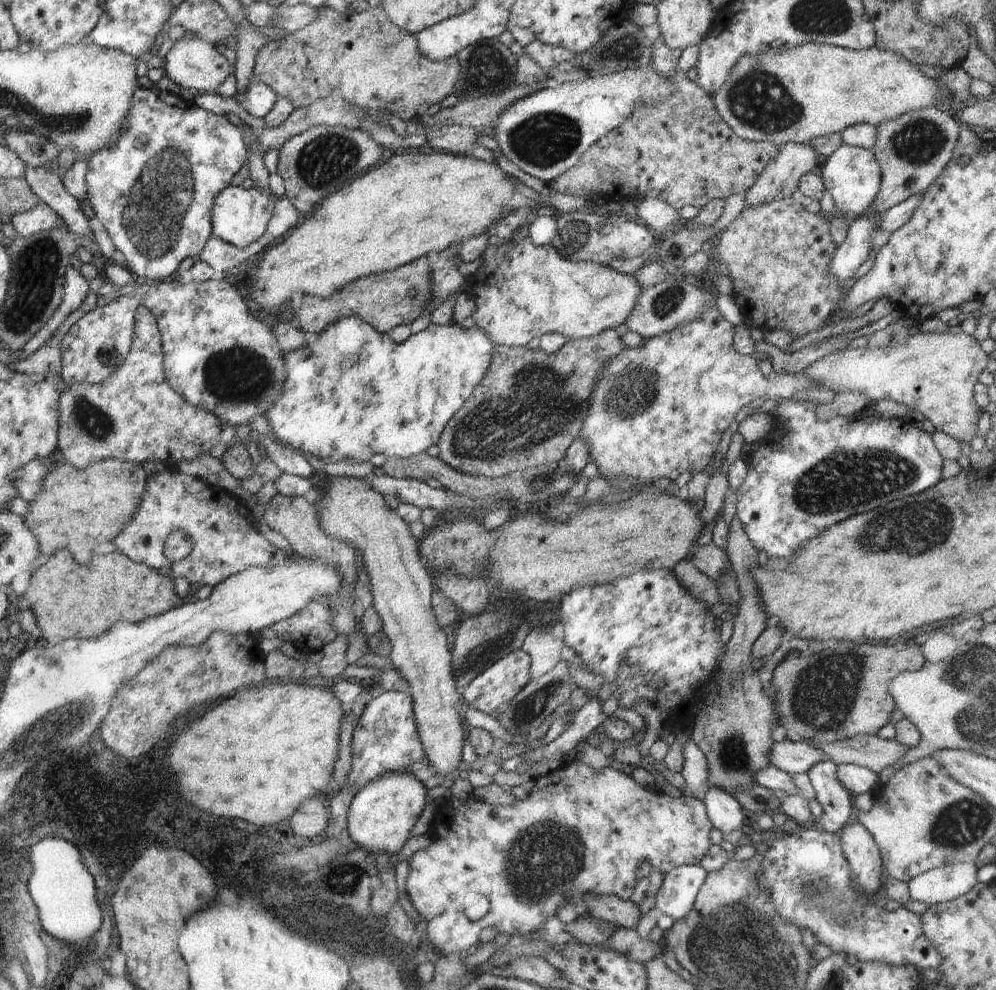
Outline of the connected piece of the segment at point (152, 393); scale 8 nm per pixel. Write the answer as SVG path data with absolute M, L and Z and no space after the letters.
M144 307L135 312L131 348L120 368L97 385L82 381L67 385L58 399L58 408L57 448L62 453L63 461L78 469L104 459L120 459L138 464L150 459L164 462L166 458L172 458L174 462L192 461L201 454L209 454L210 448L219 441L220 432L225 426L215 414L186 402L183 396L170 388L163 371L161 334L154 315Z

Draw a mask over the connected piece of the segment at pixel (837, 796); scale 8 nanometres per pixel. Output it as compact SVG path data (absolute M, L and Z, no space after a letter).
M830 760L811 766L807 774L824 814L811 828L836 835L854 820L853 796L838 782L837 766Z

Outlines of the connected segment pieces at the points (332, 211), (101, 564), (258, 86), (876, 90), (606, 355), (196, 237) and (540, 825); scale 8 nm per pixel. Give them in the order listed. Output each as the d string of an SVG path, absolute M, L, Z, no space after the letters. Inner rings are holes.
M410 149L405 152L396 152L389 154L376 167L363 173L359 178L354 179L350 184L342 187L338 192L328 195L318 204L314 216L304 217L298 226L294 227L288 236L282 240L278 240L276 244L264 250L258 259L255 259L257 264L256 274L252 276L252 288L243 288L245 298L253 310L278 310L278 307L290 299L292 292L300 291L304 295L314 295L320 298L330 296L335 290L343 287L346 283L352 282L354 279L367 277L368 275L378 274L382 271L389 271L395 268L410 264L419 258L426 257L430 252L440 254L442 251L456 245L464 244L471 238L484 235L488 228L498 220L502 219L500 214L502 210L512 211L513 207L524 202L519 193L516 192L516 186L508 178L508 175L498 167L498 164L476 159L472 154L455 155L452 153L434 153L421 154L416 149Z
M62 549L43 558L39 566L36 566L31 574L30 584L22 595L21 605L30 608L36 617L42 637L50 645L55 645L66 638L96 638L98 634L104 634L108 630L104 626L110 626L118 620L130 620L130 622L137 623L142 619L168 612L177 607L182 599L174 594L173 583L157 570L142 563L135 563L120 553L94 556L88 566L80 566L74 562L70 551L66 552Z
M250 81L248 86L235 96L238 104L252 114L264 118L274 106L277 94L265 84Z
M806 43L799 47L791 49L768 49L765 53L757 54L757 56L745 56L739 58L733 66L729 77L722 83L722 86L715 92L713 101L720 115L720 118L740 137L747 141L769 142L777 147L781 147L786 143L808 144L812 139L825 137L834 133L840 133L846 127L858 123L868 123L878 126L881 122L892 120L898 115L908 111L929 107L932 105L939 106L952 114L955 114L960 106L957 103L952 103L947 98L947 93L940 88L936 79L926 77L918 66L913 65L908 59L902 55L892 51L880 50L876 46L869 49L847 49L844 47L835 47L834 45Z
M614 329L603 330L600 334L592 335L591 337L584 337L581 339L568 340L552 354L546 354L542 349L530 349L526 347L511 347L508 345L494 345L493 353L491 354L490 364L484 378L474 387L471 398L466 401L466 404L456 412L452 417L446 428L442 431L437 445L440 448L438 458L443 460L448 466L451 466L458 472L473 475L474 477L505 477L506 475L522 472L530 467L537 467L540 465L557 465L560 466L565 458L568 447L578 439L579 430L583 423L583 418L586 416L587 408L589 407L589 394L593 389L594 383L597 381L602 367L610 362L610 359L617 357L617 354L622 352L626 346L620 338L620 335Z
M137 87L131 98L131 109L125 118L125 131L119 134L113 147L95 152L87 159L88 170L85 176L87 199L90 201L95 215L108 231L116 249L126 258L125 267L133 274L135 280L155 282L174 279L182 260L190 256L198 256L208 239L212 237L211 210L214 197L232 184L234 174L249 160L249 150L242 139L241 130L231 123L226 115L217 115L212 111L200 108L193 100L184 100L181 94L161 91L159 88L145 89Z
M566 757L563 760L563 767L550 771L544 776L538 777L530 785L528 798L524 800L516 800L511 805L493 805L488 804L482 798L476 798L474 794L470 794L465 800L452 796L452 800L444 806L440 806L438 814L433 816L432 829L429 835L432 837L432 843L425 849L417 851L409 859L410 869L406 879L406 894L408 900L412 902L412 906L416 908L419 915L426 920L427 944L430 954L448 955L461 954L466 957L476 947L481 945L478 936L484 928L497 928L500 932L499 940L502 942L510 940L513 936L524 936L528 932L542 930L542 925L546 920L550 920L552 916L556 916L556 912L560 910L560 906L564 906L566 902L573 903L578 909L581 909L581 897L587 894L596 896L616 895L623 901L630 901L630 896L634 892L636 886L636 872L640 870L642 862L650 862L654 871L660 871L662 874L670 872L670 870L679 866L698 865L706 856L710 848L710 832L712 832L713 824L707 815L704 804L694 797L681 795L678 798L672 798L664 793L658 787L640 786L635 778L630 774L622 773L614 767L604 767L601 769L593 769L591 766L572 760ZM473 894L482 894L490 900L490 912L472 922L468 920L464 914L464 900L470 898Z

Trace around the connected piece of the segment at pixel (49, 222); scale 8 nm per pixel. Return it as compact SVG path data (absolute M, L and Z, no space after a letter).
M42 202L36 205L33 211L13 214L10 222L20 237L27 237L32 233L47 231L54 227L66 227L63 219L50 206Z

